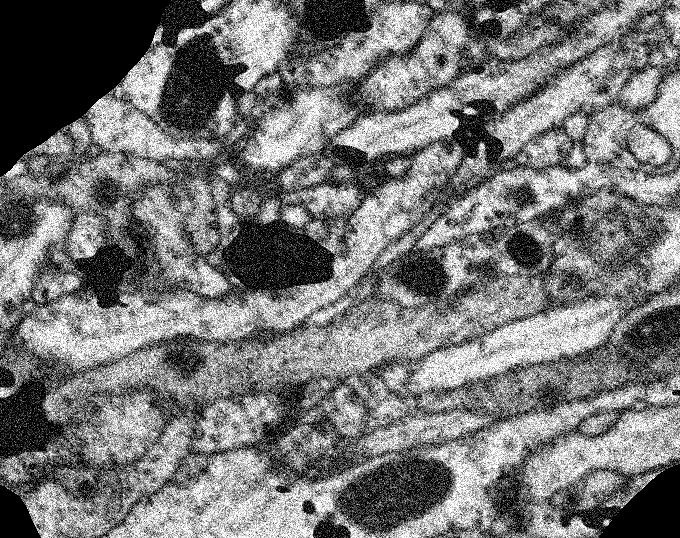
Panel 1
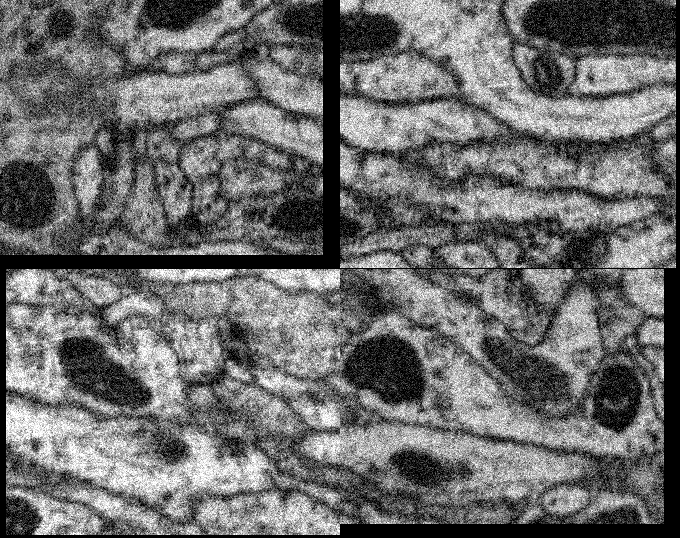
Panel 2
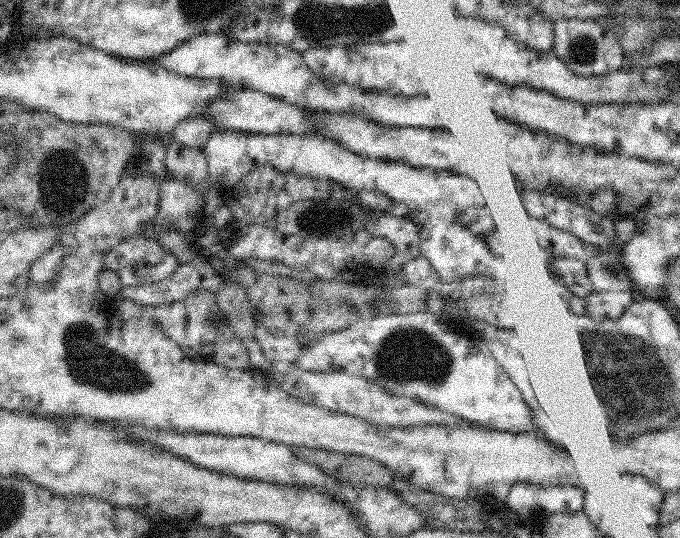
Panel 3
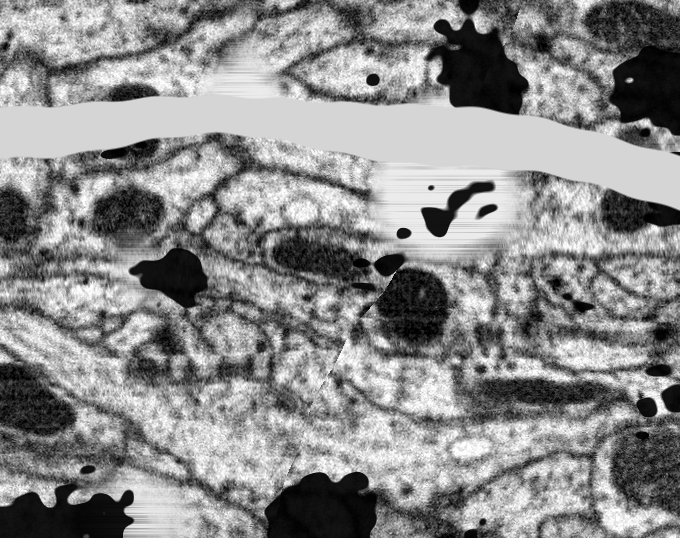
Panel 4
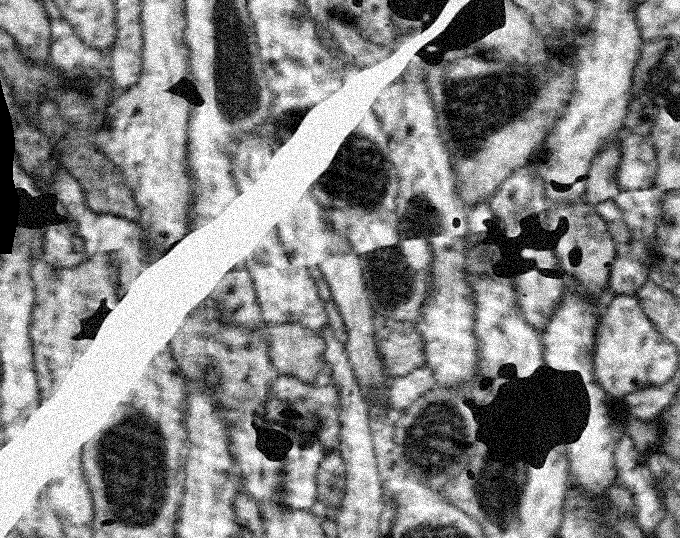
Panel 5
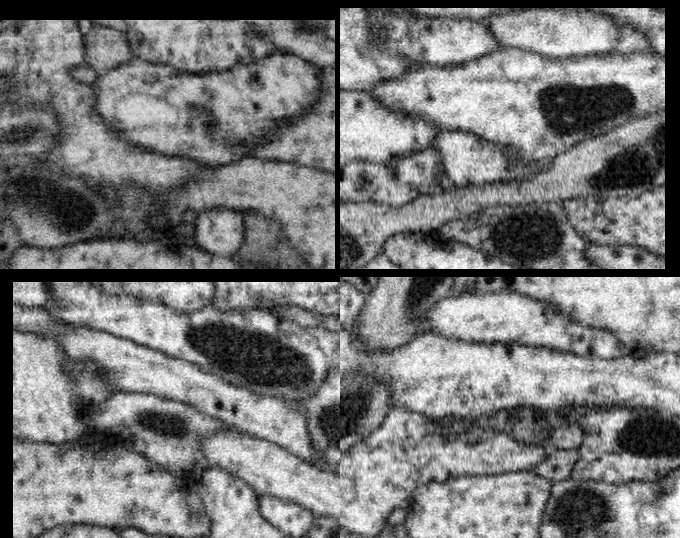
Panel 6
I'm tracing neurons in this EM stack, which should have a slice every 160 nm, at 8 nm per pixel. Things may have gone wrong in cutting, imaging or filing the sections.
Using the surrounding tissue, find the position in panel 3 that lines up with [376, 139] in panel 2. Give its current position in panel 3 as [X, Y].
[388, 123]

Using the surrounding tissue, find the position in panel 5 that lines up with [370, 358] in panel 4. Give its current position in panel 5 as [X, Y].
[306, 215]

